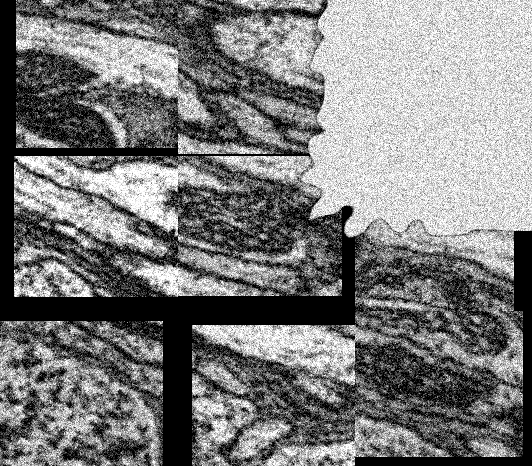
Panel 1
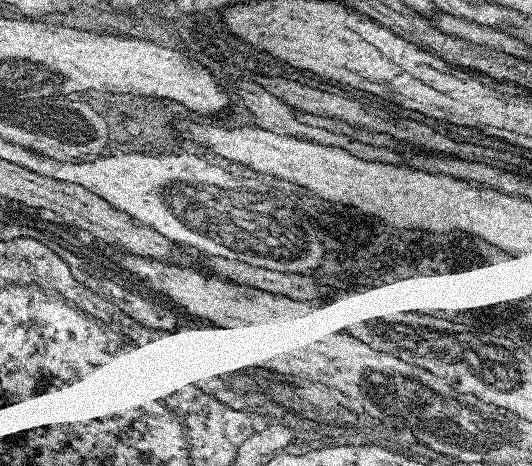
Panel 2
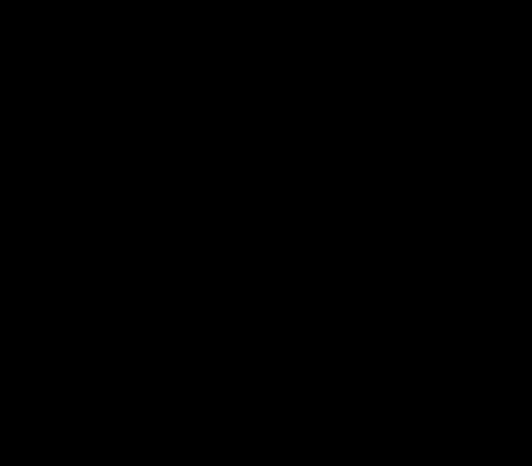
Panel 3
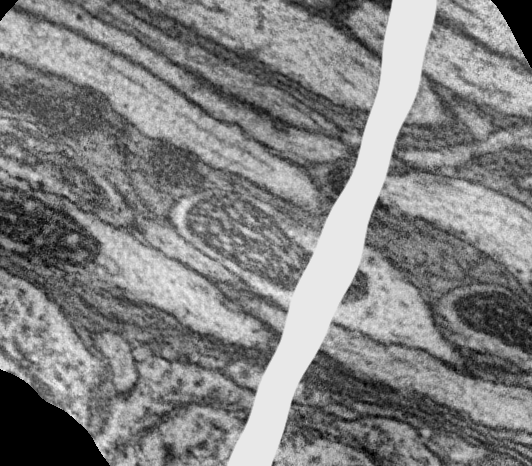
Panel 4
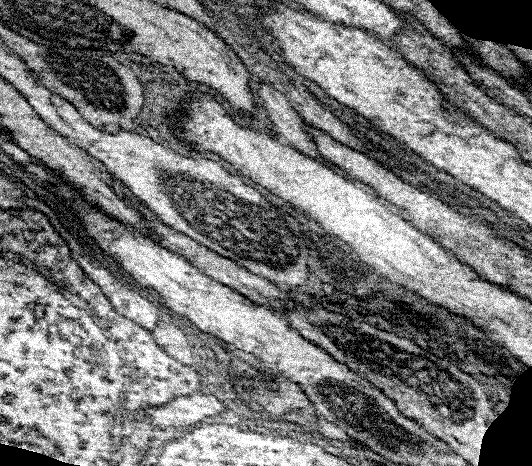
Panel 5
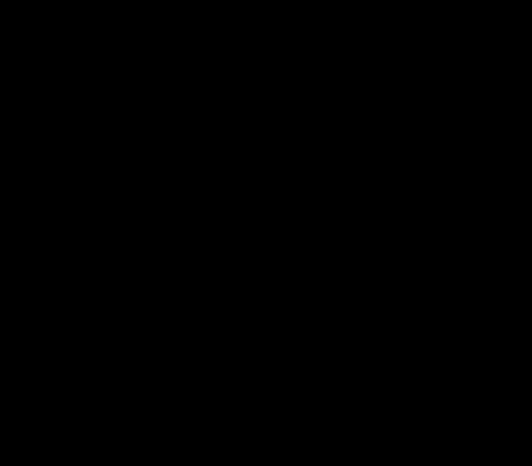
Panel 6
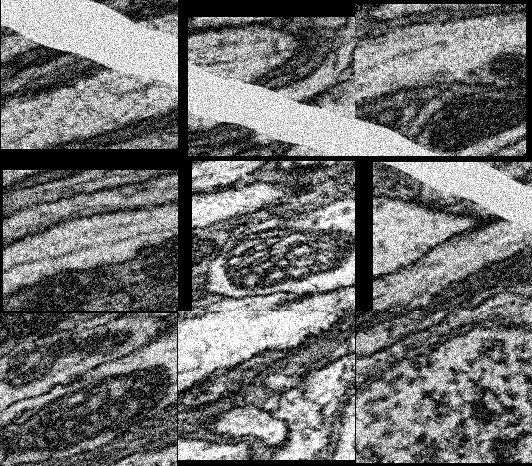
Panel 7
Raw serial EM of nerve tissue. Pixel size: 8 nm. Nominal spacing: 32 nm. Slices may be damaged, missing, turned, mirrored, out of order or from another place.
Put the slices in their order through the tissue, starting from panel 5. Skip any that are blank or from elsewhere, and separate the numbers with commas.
5, 1, 2, 4, 7

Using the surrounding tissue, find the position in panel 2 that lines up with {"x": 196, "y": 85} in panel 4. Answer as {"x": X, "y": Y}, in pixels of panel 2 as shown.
{"x": 398, "y": 151}

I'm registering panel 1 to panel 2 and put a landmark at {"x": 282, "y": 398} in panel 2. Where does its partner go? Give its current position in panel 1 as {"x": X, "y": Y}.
{"x": 290, "y": 391}

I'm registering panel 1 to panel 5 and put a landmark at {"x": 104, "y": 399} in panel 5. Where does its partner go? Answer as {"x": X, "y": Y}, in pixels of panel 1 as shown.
{"x": 141, "y": 447}

